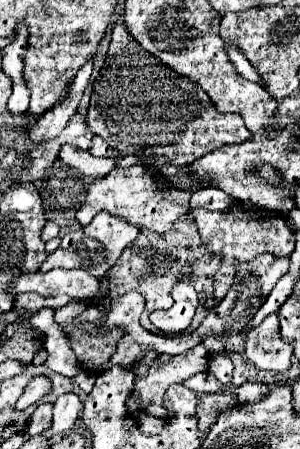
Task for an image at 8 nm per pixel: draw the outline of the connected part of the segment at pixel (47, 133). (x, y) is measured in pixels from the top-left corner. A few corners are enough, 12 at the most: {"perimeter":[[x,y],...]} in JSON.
{"perimeter":[[93,64],[77,72],[63,102],[33,124],[31,140],[51,140],[77,112]]}

